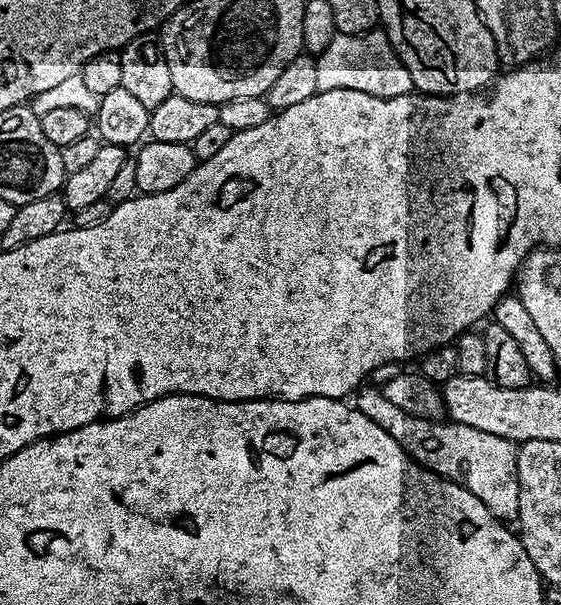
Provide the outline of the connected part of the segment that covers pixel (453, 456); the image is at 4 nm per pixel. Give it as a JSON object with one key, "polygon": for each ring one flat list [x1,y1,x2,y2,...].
{"polygon":[[362,387,357,390,357,409,364,415,368,415,372,423,380,423,380,427,384,427,384,431,388,431,388,435,392,435,392,439,400,443,400,447,408,456,414,458,425,469,429,469,431,473,445,477,448,481,461,482,468,491,472,491,472,495,476,495,476,499,480,499,488,507,488,511,495,513,499,519,517,518,520,507,520,483,518,482,518,445,515,442,500,439,500,435,488,435,488,431,476,431,476,427,455,425,449,419,408,415,408,411,400,411,400,407,388,403,388,399,384,399,381,388,366,388]]}

